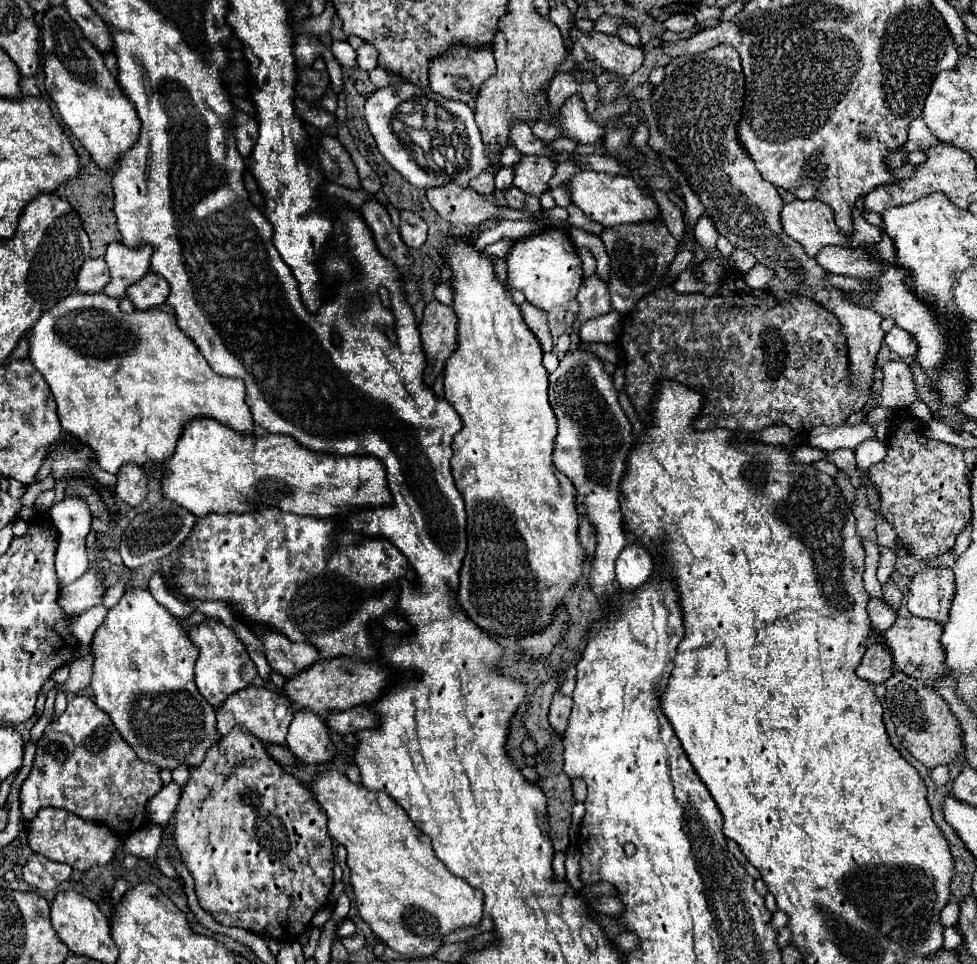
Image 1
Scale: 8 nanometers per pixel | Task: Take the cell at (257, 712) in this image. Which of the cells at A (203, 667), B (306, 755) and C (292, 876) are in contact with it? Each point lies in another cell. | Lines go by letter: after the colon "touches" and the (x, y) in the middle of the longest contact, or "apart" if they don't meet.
A: touches (231, 694)
B: touches (289, 726)
C: touches (247, 731)

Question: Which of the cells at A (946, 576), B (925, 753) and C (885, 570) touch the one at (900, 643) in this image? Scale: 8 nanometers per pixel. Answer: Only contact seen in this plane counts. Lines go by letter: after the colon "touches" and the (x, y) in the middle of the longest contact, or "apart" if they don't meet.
A: touches (927, 619)
B: touches (915, 679)
C: apart

